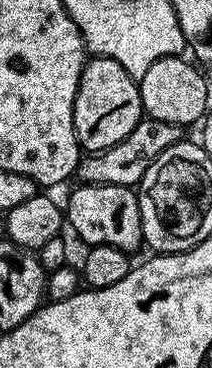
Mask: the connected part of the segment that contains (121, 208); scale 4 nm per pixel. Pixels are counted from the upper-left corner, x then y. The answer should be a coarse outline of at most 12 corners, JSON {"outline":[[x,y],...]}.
{"outline":[[81,183],[67,223],[89,247],[142,246],[137,192]]}

